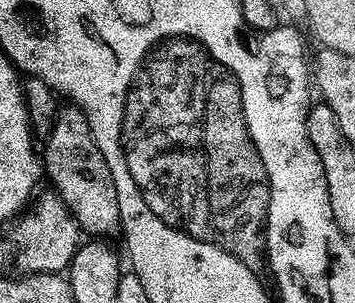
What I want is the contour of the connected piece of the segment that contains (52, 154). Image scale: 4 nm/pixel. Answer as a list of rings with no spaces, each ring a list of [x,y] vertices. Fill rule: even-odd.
[[[70,103],[59,108],[58,118],[54,120],[52,131],[44,139],[40,160],[45,176],[50,176],[53,190],[70,209],[70,214],[77,221],[79,230],[86,235],[110,235],[120,225],[120,199],[116,199],[116,183],[100,147],[92,139],[88,119],[77,105]]]

